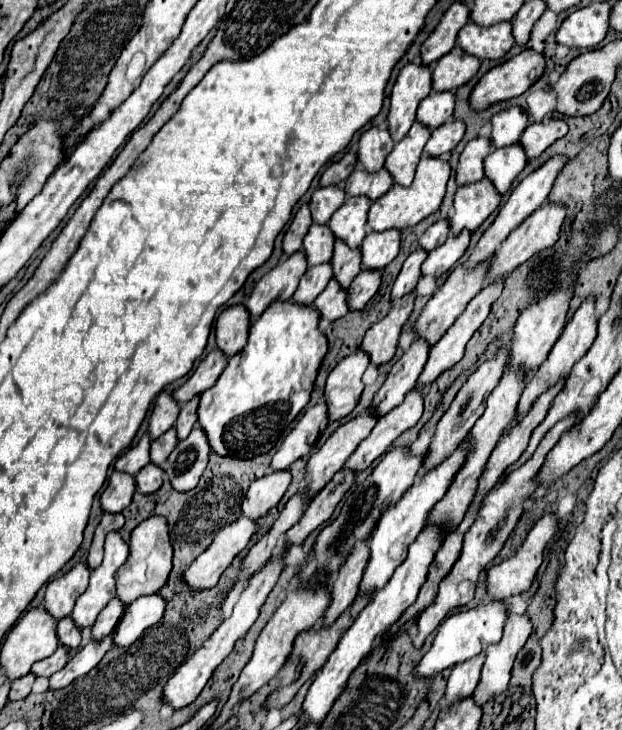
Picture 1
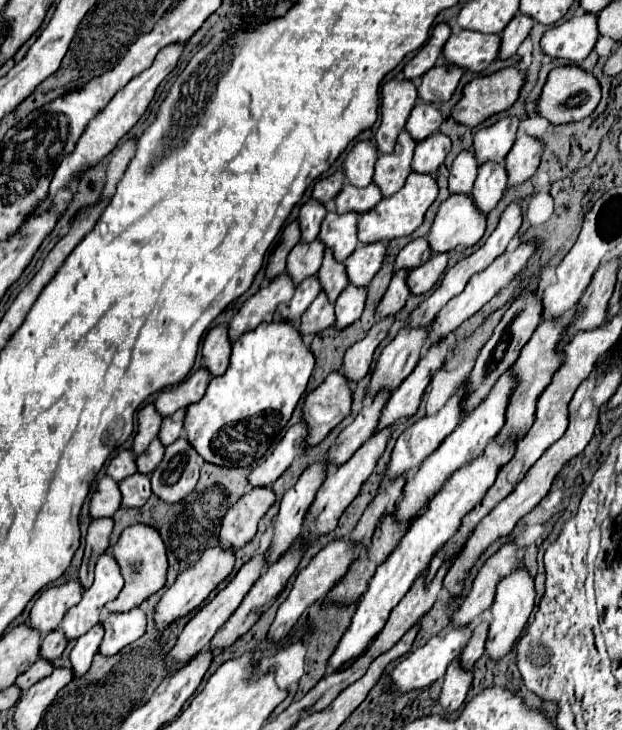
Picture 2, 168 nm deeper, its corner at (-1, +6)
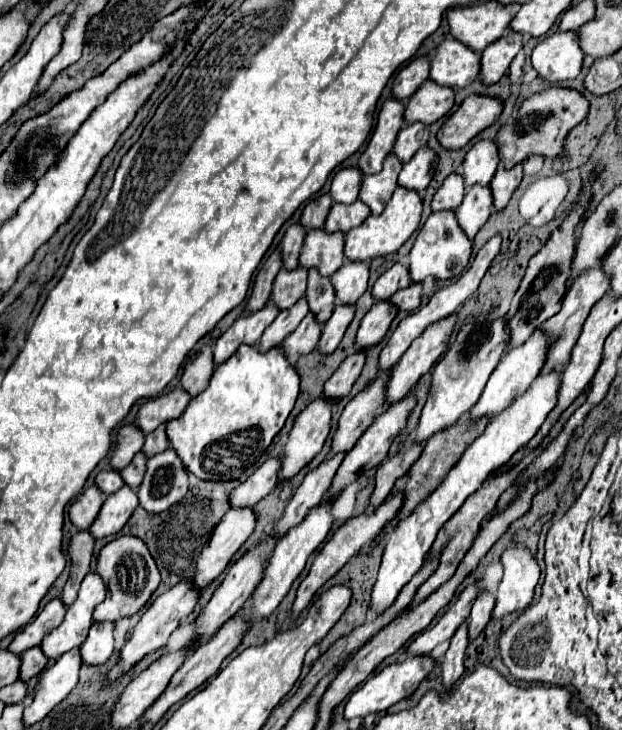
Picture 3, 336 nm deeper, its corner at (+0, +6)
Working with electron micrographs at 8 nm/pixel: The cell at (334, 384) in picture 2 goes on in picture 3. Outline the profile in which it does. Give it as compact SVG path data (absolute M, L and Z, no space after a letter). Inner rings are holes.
M318 398L300 412L280 458L280 482L294 478L322 450L330 432L332 404L332 400Z

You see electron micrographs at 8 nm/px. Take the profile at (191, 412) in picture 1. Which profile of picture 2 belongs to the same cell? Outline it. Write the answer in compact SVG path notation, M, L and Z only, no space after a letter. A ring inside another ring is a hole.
M185 408L183 410L177 410L175 414L167 416L163 420L163 426L161 426L161 432L159 432L159 438L165 446L173 444L181 434L183 434L183 420L185 420Z

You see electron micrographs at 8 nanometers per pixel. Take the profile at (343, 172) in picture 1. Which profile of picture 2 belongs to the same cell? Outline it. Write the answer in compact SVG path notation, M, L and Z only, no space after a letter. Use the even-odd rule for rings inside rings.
M337 170L331 176L325 176L325 178L317 180L317 184L313 186L313 198L327 204L329 200L333 200L339 194L343 184L345 184L345 174L343 174L343 170Z

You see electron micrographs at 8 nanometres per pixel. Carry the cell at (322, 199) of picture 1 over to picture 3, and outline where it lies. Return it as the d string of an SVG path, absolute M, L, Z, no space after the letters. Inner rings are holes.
M294 224L288 228L282 244L280 244L280 254L282 254L282 266L286 270L294 270L298 268L298 254L302 248L306 236L306 228L302 228L300 224Z

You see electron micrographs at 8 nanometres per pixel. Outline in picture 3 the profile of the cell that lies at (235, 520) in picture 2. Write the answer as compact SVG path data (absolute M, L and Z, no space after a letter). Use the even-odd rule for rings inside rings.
M230 508L224 514L222 522L214 528L210 542L202 548L198 556L196 574L192 580L192 584L198 586L198 590L204 590L216 576L220 576L226 570L228 562L252 534L254 526L256 514L250 508Z

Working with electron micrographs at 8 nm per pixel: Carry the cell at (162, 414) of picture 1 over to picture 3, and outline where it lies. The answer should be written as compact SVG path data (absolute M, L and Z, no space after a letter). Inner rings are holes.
M122 426L118 432L116 432L116 440L114 440L114 454L112 454L112 460L110 460L110 468L114 470L122 470L124 466L128 466L134 458L134 454L138 454L142 448L142 442L144 442L144 434L134 426Z

